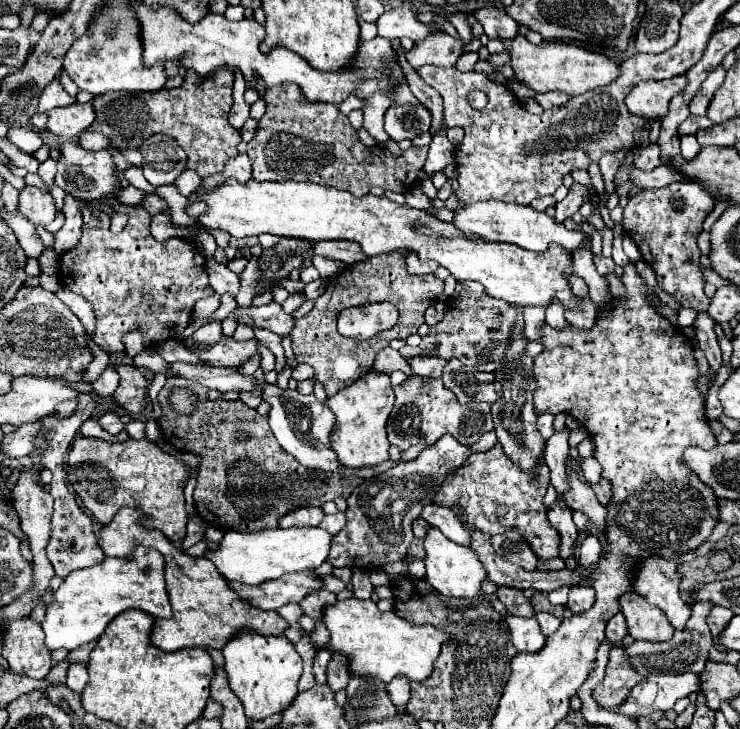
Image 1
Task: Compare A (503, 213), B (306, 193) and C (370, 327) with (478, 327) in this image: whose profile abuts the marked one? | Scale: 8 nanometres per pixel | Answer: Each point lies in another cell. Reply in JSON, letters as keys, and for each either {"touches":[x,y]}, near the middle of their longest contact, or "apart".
{"A":"apart","B":{"touches":[490,294]},"C":"apart"}

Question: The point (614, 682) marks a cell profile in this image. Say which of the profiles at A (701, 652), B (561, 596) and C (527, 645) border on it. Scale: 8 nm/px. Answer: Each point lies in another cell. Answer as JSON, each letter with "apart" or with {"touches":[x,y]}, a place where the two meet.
{"A":{"touches":[632,664]},"B":"apart","C":"apart"}

